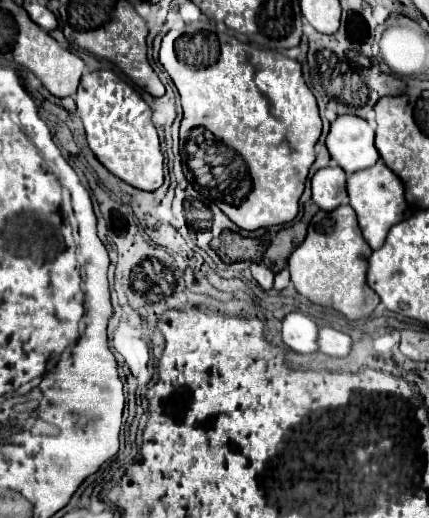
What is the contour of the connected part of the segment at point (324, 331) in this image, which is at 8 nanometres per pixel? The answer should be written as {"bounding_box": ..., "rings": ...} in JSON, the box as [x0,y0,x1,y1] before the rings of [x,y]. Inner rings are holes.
{"bounding_box":[319,326,353,358],"rings":[[[329,326],[319,328],[319,350],[323,354],[333,358],[345,358],[351,352],[351,344],[353,344],[351,336],[339,330],[333,330]]]}

